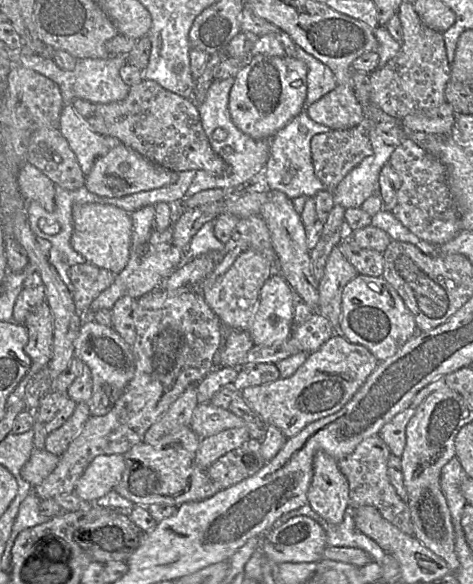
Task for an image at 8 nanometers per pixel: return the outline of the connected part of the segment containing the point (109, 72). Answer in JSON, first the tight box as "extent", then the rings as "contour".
{"extent":[17,49,130,105],"contour":[[[23,49],[17,52],[17,62],[54,81],[61,90],[64,105],[72,105],[75,99],[84,99],[92,103],[107,104],[125,99],[130,86],[120,77],[120,69],[127,64],[126,56],[111,55],[105,59],[86,58],[77,59],[74,70],[66,71],[57,66],[53,59],[43,58]]]}

